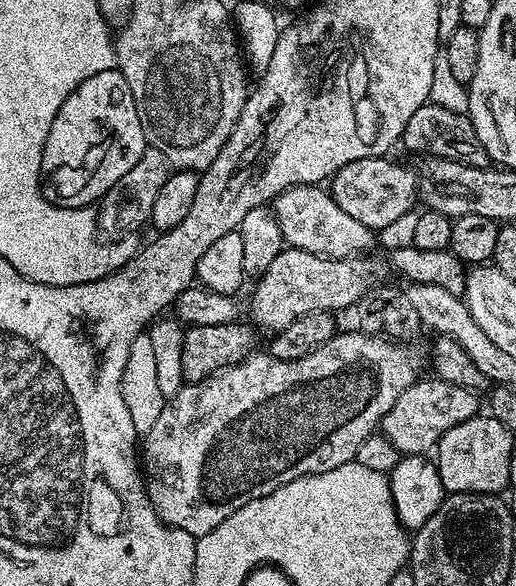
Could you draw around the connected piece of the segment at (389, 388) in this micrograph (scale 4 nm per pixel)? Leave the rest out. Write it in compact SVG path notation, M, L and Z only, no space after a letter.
M340 330L335 336L331 336L325 344L318 346L316 350L302 358L279 360L268 355L267 351L260 350L247 356L242 363L224 368L221 372L214 373L213 376L202 382L185 383L180 391L165 403L158 422L142 436L144 485L160 521L170 525L171 528L186 530L186 534L199 538L210 534L210 530L214 530L214 526L226 522L226 518L230 518L230 514L234 514L234 510L242 510L242 506L246 506L246 502L250 502L254 498L262 498L266 494L278 490L278 486L286 486L286 482L294 482L298 478L310 474L322 474L326 470L334 470L334 466L353 463L358 454L358 446L362 446L362 442L366 442L366 438L370 438L379 429L380 421L388 413L390 406L394 406L394 402L400 397L402 390L406 390L411 384L416 383L421 375L420 352L416 348L411 348L410 345L412 344L397 342L395 339L385 338L380 334L372 335L361 330L354 330L354 332Z

